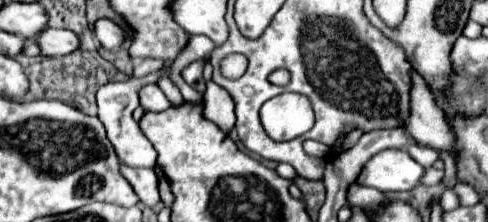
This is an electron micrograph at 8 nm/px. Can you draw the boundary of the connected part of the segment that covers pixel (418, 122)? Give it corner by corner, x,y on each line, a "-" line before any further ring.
412,72
410,110
412,112
406,122
406,130
410,132
410,136
420,144
454,154
454,136
450,132
450,126
444,122
442,110
436,106
430,88
426,88
424,80
416,72

